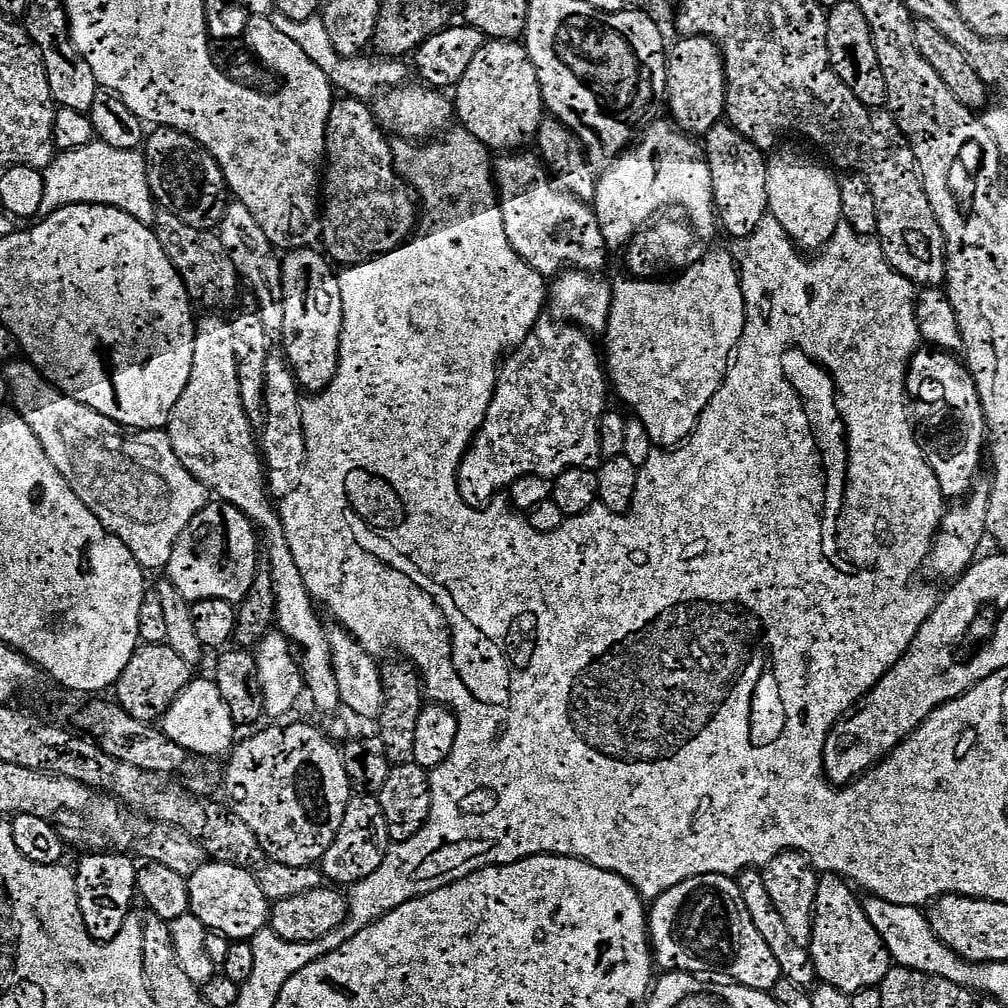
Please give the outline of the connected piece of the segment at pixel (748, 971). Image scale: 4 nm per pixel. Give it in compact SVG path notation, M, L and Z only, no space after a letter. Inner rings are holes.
M706 874L687 880L655 897L653 904L656 905L653 908L651 905L648 918L650 944L661 969L702 974L705 973L706 964L709 964L716 972L724 971L728 975L725 977L733 984L771 993L772 987L782 980L779 962L766 938L759 932L753 909L748 909L747 902L740 897L740 888L736 882L731 876Z

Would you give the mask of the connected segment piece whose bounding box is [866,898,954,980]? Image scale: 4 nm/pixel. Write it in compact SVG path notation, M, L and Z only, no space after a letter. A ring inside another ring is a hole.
M872 898L867 901L866 909L874 930L881 935L886 950L899 967L918 970L922 974L930 974L938 978L953 979L952 951L936 937L931 919L925 913L923 916L920 908L903 908L885 900Z

